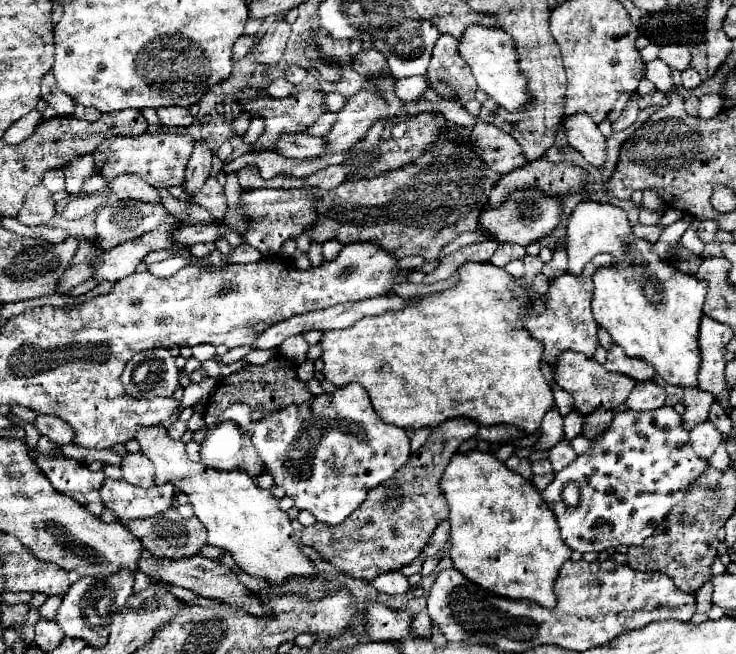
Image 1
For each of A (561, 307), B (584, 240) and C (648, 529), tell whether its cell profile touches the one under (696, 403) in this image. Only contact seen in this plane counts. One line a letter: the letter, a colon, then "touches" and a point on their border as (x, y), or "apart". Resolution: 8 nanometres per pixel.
A: apart
B: touches (689, 385)
C: touches (684, 424)

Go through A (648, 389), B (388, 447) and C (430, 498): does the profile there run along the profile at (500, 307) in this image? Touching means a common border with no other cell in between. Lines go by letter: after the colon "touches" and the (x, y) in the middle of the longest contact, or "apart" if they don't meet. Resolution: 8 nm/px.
A: apart
B: touches (372, 405)
C: touches (458, 417)

